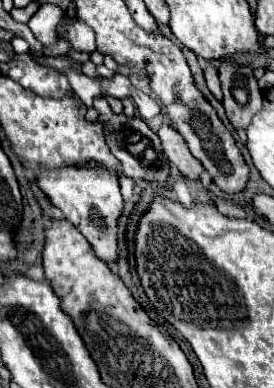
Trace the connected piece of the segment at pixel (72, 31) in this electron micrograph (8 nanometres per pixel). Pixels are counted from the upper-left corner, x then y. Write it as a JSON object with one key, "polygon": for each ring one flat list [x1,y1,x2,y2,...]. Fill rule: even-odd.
{"polygon":[[66,18,58,26,58,34,64,34,70,40,70,44,72,44,72,48,76,52,92,52,92,50,96,50,94,32,92,32,90,26,82,24,78,20,74,24,70,24,70,26,64,26,64,22,66,22]]}

